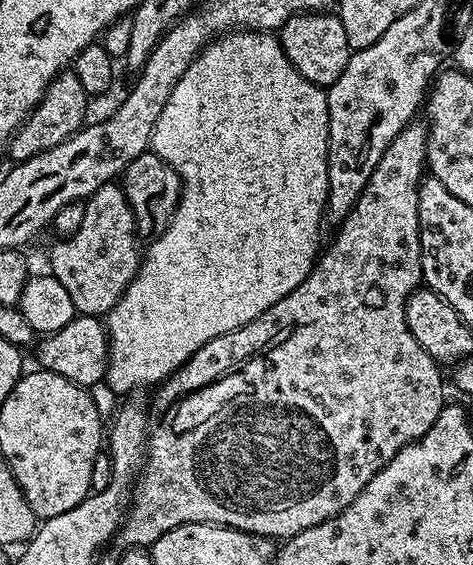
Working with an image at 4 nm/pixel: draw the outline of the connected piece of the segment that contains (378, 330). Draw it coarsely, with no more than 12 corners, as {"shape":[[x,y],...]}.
{"shape":[[427,124],[307,280],[149,403],[117,535],[286,541],[445,405]]}

